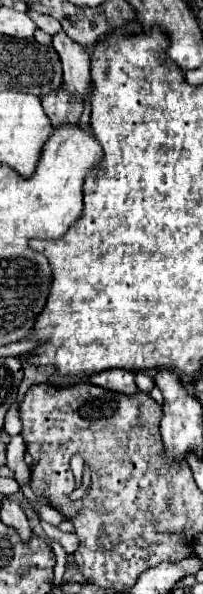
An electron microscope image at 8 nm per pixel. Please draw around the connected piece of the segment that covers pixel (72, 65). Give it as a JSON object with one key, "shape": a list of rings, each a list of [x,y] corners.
{"shape":[[[64,29],[52,35],[52,45],[60,55],[64,81],[68,81],[68,89],[72,89],[72,93],[80,93],[80,97],[86,99],[88,85],[90,85],[90,57],[84,57],[84,51],[80,49],[80,45],[72,41],[64,33]]]}

